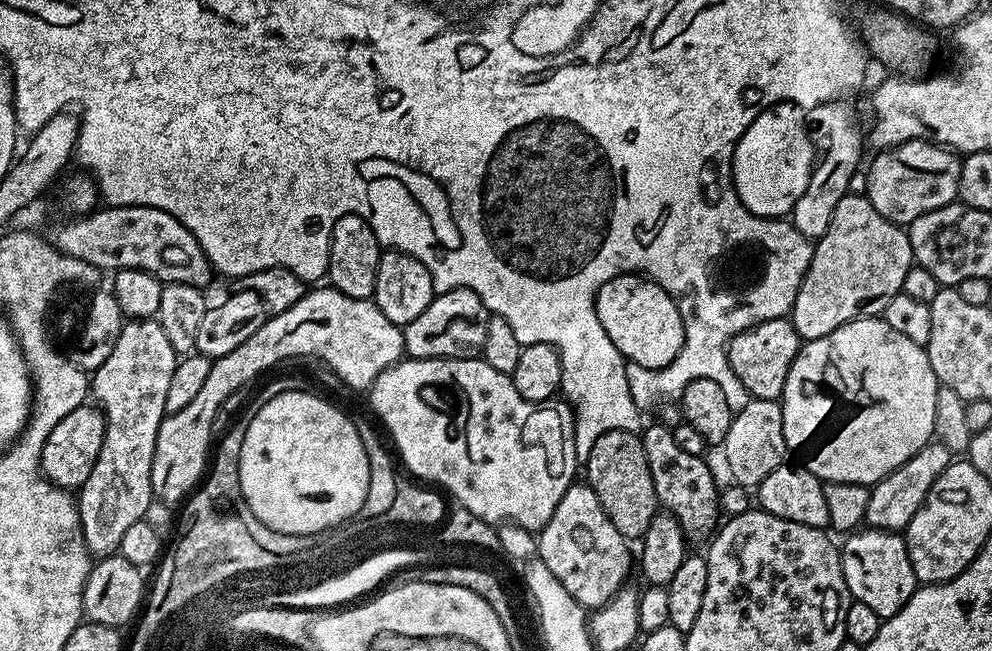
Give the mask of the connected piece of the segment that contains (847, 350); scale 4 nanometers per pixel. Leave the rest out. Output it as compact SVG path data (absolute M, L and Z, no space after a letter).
M861 316L858 320L851 320L838 330L826 334L822 338L801 343L800 353L794 358L790 366L790 374L786 378L786 386L781 403L782 426L785 432L785 442L788 445L789 453L801 452L804 455L803 467L809 468L822 482L854 482L855 484L867 484L869 486L886 478L902 462L914 458L922 446L926 446L933 439L934 410L936 409L936 395L941 385L936 382L936 375L930 366L930 358L927 351L921 345L910 342L898 330L892 329L883 318L874 316Z

